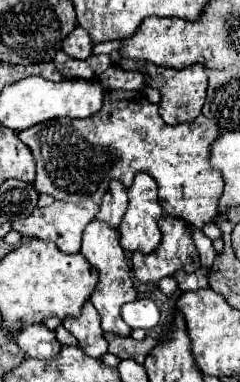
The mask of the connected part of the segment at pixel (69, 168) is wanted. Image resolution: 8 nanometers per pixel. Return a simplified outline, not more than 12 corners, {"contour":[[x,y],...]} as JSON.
{"contour":[[142,91],[18,139],[54,199],[100,203],[138,171],[198,231],[220,213],[218,125],[166,125]]}

